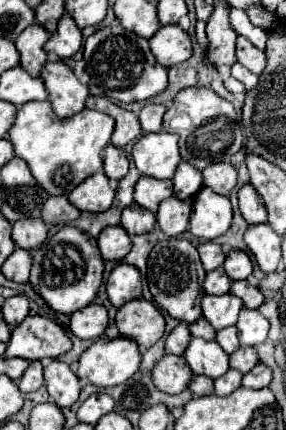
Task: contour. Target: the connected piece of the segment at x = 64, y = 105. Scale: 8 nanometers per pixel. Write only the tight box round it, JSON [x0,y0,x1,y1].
[41,60,89,118]

